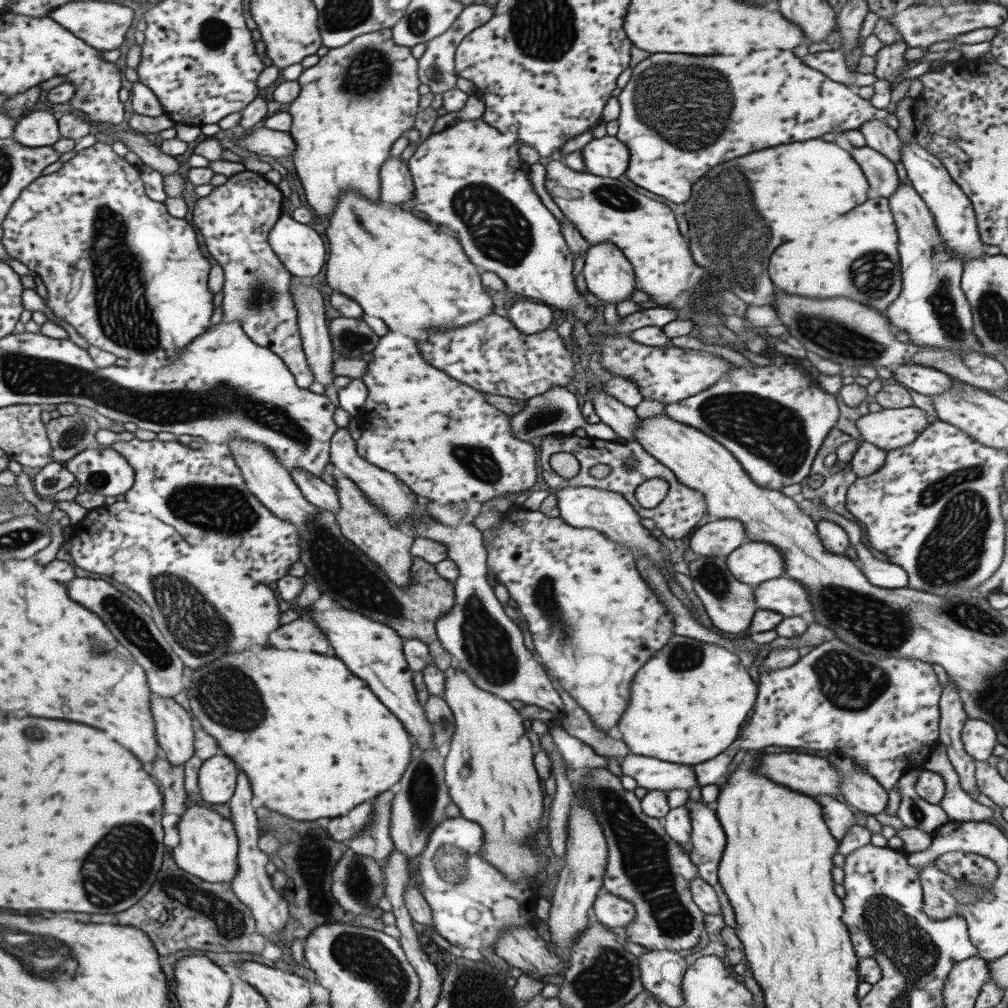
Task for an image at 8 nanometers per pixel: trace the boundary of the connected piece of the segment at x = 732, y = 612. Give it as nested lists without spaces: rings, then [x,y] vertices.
[[[697,555],[697,558],[687,566],[693,592],[701,601],[705,614],[707,614],[712,626],[717,628],[718,632],[723,632],[728,636],[740,632],[751,634],[749,624],[751,624],[751,618],[757,610],[755,597],[753,597],[753,587],[733,578],[731,571],[727,569],[725,560],[727,560],[727,557],[724,556]]]

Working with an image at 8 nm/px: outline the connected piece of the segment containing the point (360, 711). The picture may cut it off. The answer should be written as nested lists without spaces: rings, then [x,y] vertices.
[[[265,648],[259,652],[241,652],[231,656],[221,656],[217,660],[211,660],[209,664],[191,670],[189,678],[185,679],[184,688],[187,697],[186,709],[192,718],[198,720],[201,729],[210,734],[216,741],[217,746],[235,763],[238,769],[243,770],[251,782],[253,796],[261,800],[263,806],[267,806],[273,812],[279,812],[283,816],[289,816],[296,821],[317,820],[317,818],[333,818],[347,814],[355,804],[361,804],[365,800],[375,798],[377,794],[385,792],[395,784],[395,780],[401,778],[405,766],[411,760],[412,740],[410,734],[401,726],[401,722],[393,716],[389,709],[385,708],[377,696],[365,688],[365,681],[353,676],[341,659],[333,656],[323,656],[315,652],[295,652],[295,650],[275,650]]]

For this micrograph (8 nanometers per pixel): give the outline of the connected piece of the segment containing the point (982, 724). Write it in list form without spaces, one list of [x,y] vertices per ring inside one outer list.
[[[967,719],[961,728],[961,743],[963,749],[973,757],[975,761],[985,761],[993,747],[998,743],[997,735],[993,732],[989,723],[979,719]]]

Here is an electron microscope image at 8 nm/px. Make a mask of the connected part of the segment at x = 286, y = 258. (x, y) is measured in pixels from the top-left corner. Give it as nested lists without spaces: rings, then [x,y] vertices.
[[[281,214],[267,236],[271,250],[290,275],[315,276],[325,264],[325,244],[306,224]]]

